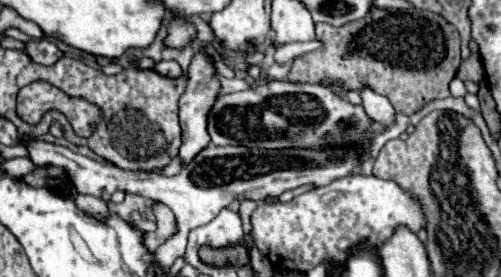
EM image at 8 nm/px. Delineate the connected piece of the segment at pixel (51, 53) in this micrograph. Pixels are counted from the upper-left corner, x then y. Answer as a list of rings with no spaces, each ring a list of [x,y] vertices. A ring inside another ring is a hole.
[[[44,39],[26,43],[26,53],[32,57],[32,61],[40,65],[54,65],[62,57],[62,51],[52,41],[44,41]]]

